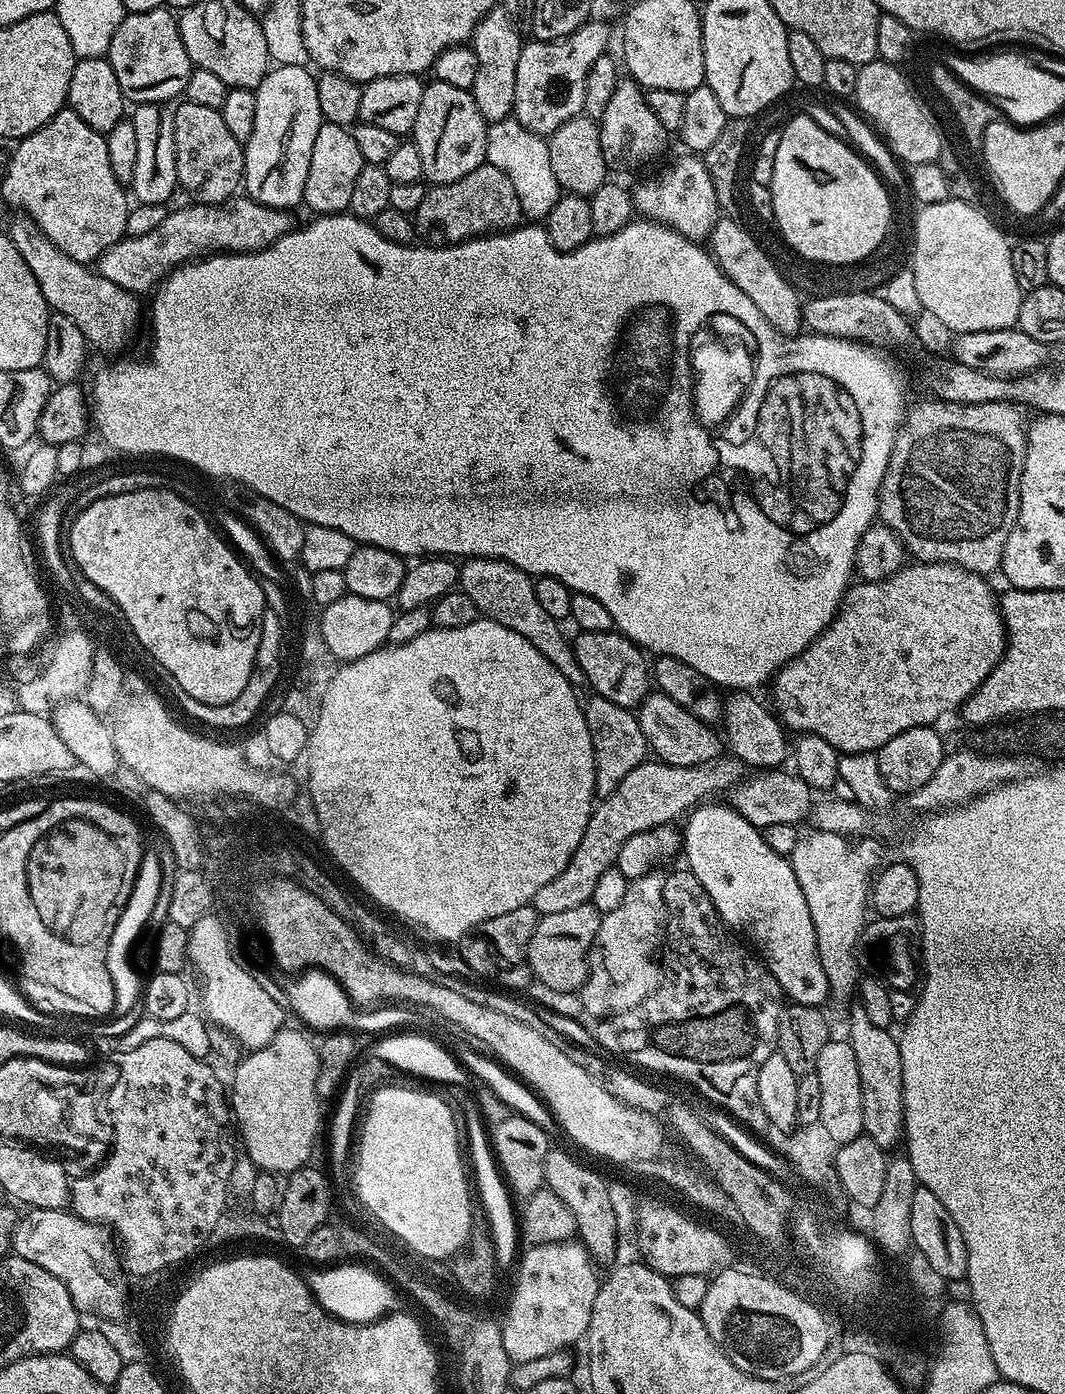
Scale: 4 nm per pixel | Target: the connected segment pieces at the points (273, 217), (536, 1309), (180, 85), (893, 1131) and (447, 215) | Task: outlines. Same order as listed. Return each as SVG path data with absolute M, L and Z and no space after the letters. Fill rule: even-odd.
M233 198L225 200L222 204L193 203L191 207L180 208L177 212L169 211L167 218L159 226L154 226L154 230L150 230L150 234L125 235L123 240L110 246L100 255L98 261L100 275L110 278L110 282L114 282L114 286L122 286L122 290L127 292L143 294L143 292L149 291L148 293L151 293L173 268L178 268L180 265L188 263L189 260L217 252L257 252L270 246L278 238L282 238L294 227L291 211L262 206L257 200L247 198Z
M579 1239L562 1240L559 1244L534 1244L525 1247L515 1265L516 1281L512 1284L512 1297L508 1300L508 1313L502 1319L502 1346L509 1360L521 1364L530 1358L542 1358L542 1354L565 1351L575 1340L583 1341L588 1335L590 1314L594 1310L594 1298L598 1298L601 1273Z
M164 6L149 12L127 13L118 30L114 30L106 59L118 78L125 101L133 105L164 104L183 97L194 67L186 46L182 46L177 17Z
M859 1006L853 1007L852 1017L848 1020L849 1028L846 1033L848 1045L854 1050L854 1059L858 1061L858 1079L862 1082L862 1126L864 1135L870 1137L885 1150L898 1145L904 1138L904 1091L902 1090L902 1054L900 1042L886 1028L874 1026L866 1015L866 1010Z
M484 163L457 182L431 185L414 214L417 229L424 235L434 234L445 243L460 243L476 236L491 235L517 227L523 212L514 184L506 174L490 163Z

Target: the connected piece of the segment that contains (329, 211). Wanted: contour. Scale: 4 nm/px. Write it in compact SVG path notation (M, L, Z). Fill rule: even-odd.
M321 124L318 138L314 138L314 154L310 158L310 174L306 182L303 203L308 204L312 214L332 216L335 212L348 212L350 197L354 195L354 185L358 183L358 174L364 169L364 159L358 151L358 142L354 142L351 131L337 124Z

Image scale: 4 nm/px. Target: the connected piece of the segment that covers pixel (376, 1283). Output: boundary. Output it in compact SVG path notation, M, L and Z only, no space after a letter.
M342 1262L307 1273L306 1283L317 1302L332 1316L348 1324L366 1324L405 1309L399 1289L379 1271L360 1262Z

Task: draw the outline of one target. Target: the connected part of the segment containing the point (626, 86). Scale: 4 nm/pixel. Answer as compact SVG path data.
M631 78L620 80L598 123L603 157L612 170L638 168L652 161L665 150L670 140L670 133L650 110L645 91Z

